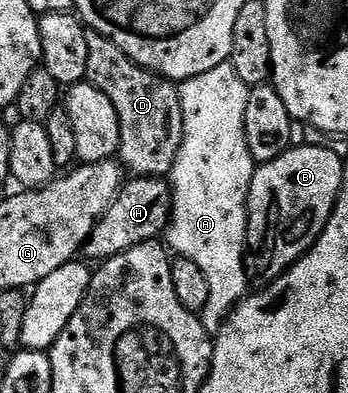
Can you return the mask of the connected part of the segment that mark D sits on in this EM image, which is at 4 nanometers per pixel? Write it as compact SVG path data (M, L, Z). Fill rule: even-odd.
M85 31L80 34L79 40L84 60L84 80L107 98L117 116L116 160L128 172L130 169L134 178L164 178L173 167L166 82L158 74L136 65L123 50L115 47L115 43L111 43L103 35Z

